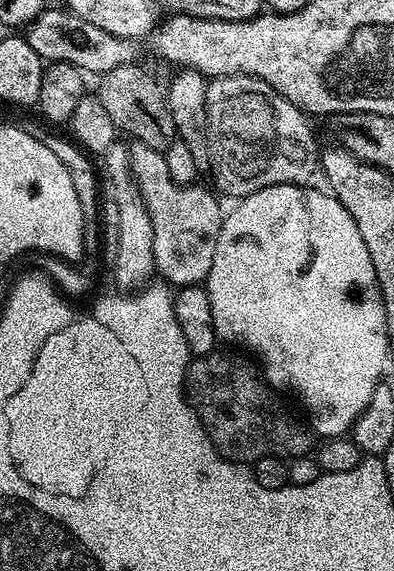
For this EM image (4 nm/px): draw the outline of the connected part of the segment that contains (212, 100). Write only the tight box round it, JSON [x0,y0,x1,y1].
[206,74,318,200]

